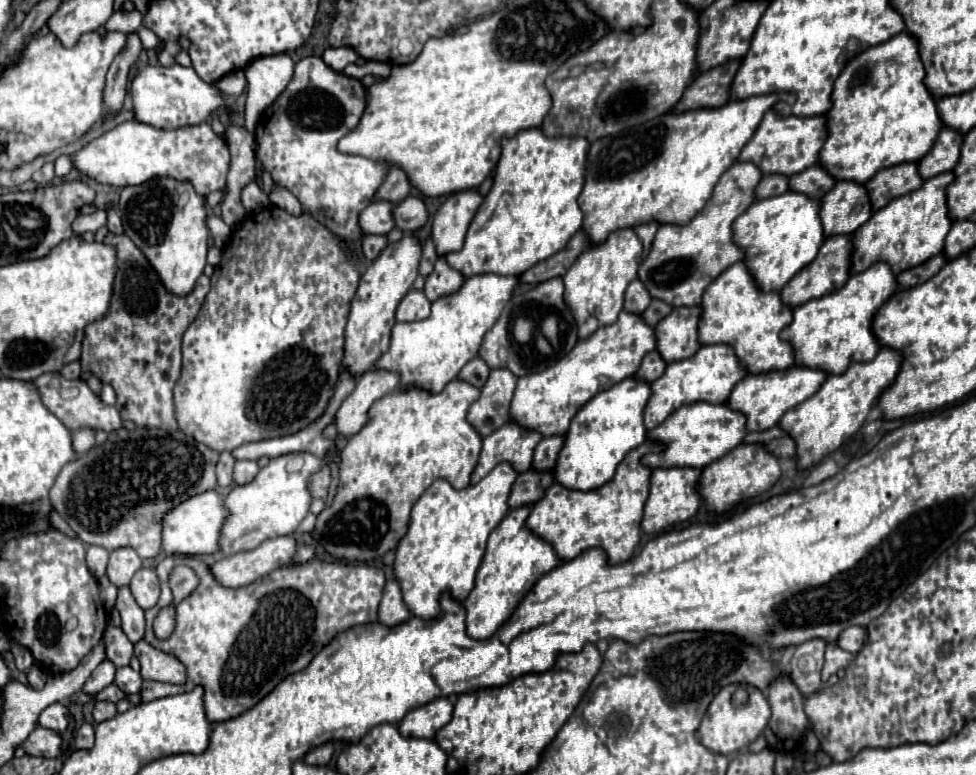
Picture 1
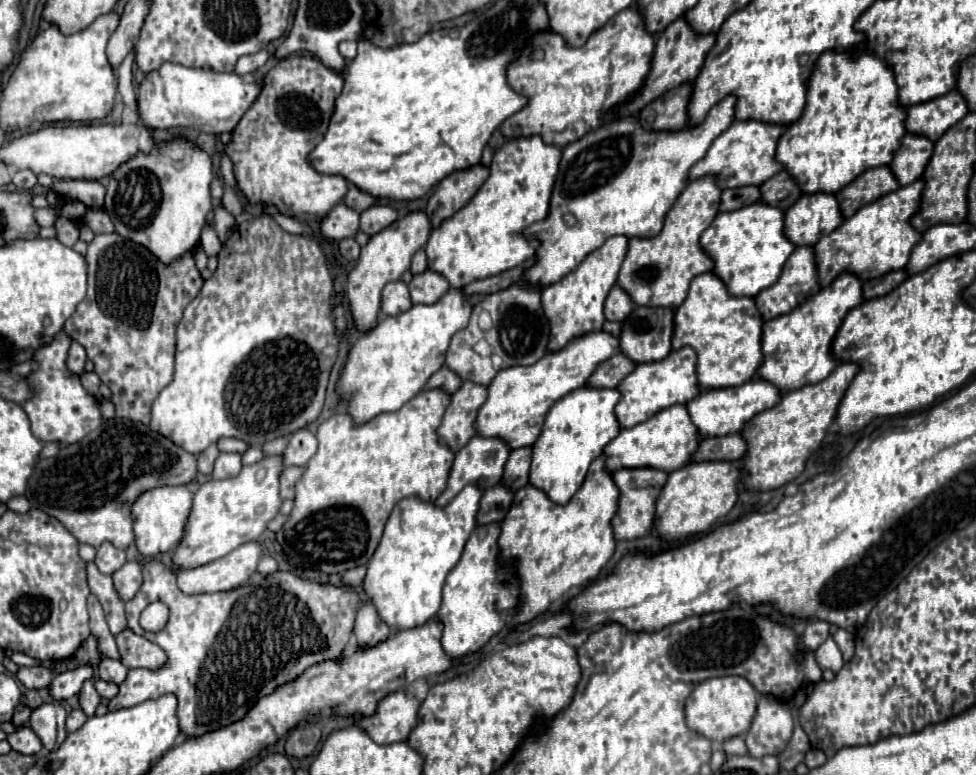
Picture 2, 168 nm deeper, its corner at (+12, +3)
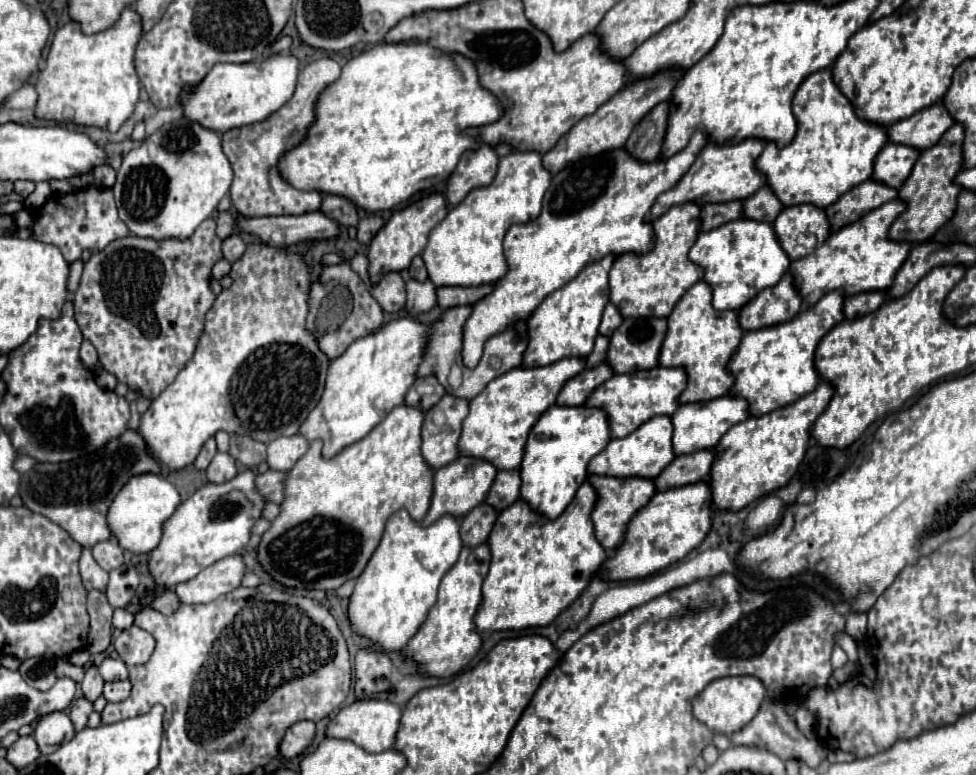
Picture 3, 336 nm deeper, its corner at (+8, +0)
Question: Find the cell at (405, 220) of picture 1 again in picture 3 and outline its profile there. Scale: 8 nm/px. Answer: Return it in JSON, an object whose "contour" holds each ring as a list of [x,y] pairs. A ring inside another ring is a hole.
{"contour":[[[366,216],[360,220],[358,224],[358,234],[356,234],[356,240],[362,244],[362,246],[368,246],[370,240],[376,236],[376,232],[384,226],[384,220],[380,216]]]}

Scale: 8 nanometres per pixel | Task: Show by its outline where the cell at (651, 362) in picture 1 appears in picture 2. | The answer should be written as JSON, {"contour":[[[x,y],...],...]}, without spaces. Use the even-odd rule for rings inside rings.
{"contour":[[[618,353],[616,357],[604,361],[604,365],[600,365],[600,369],[596,369],[596,373],[592,373],[592,381],[588,381],[588,385],[596,385],[596,387],[618,387],[618,383],[630,375],[636,369],[636,363],[626,357],[624,353]]]}

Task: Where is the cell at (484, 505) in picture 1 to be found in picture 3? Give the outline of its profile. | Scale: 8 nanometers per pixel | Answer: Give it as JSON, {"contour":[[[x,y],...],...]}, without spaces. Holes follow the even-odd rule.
{"contour":[[[406,510],[392,514],[376,552],[364,572],[356,578],[356,586],[348,602],[350,628],[358,636],[366,638],[374,648],[384,652],[402,650],[434,606],[442,576],[458,560],[462,550],[458,528],[460,524],[454,516],[442,516],[428,528],[422,528]]]}

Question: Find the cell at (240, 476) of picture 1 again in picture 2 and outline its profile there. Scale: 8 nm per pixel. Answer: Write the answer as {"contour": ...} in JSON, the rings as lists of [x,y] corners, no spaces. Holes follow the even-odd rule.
{"contour":[[[220,453],[220,457],[216,459],[212,477],[214,479],[230,479],[230,477],[236,477],[240,473],[240,469],[242,469],[242,463],[240,463],[238,453]]]}

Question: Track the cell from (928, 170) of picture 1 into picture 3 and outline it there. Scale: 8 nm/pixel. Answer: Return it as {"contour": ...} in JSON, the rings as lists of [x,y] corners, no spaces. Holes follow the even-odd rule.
{"contour":[[[886,144],[874,160],[872,180],[898,190],[900,184],[904,184],[904,180],[910,176],[916,156],[920,156],[920,152],[910,146]]]}

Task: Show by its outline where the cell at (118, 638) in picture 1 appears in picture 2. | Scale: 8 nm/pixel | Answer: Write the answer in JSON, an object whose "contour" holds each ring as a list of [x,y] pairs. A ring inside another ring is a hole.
{"contour":[[[90,635],[84,645],[80,645],[80,649],[76,651],[76,657],[70,657],[68,661],[60,661],[60,663],[52,663],[50,669],[56,671],[64,671],[64,669],[72,669],[72,667],[80,667],[80,665],[98,665],[102,661],[102,653],[98,649],[98,639],[94,635]]]}

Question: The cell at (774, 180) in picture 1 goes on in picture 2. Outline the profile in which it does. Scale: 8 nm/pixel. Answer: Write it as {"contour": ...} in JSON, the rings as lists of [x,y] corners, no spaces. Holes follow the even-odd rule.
{"contour":[[[756,185],[736,187],[736,189],[724,189],[722,203],[720,203],[720,211],[740,209],[744,205],[750,205],[750,203],[760,201],[760,197],[762,197],[762,193],[760,193],[760,187],[756,187]]]}

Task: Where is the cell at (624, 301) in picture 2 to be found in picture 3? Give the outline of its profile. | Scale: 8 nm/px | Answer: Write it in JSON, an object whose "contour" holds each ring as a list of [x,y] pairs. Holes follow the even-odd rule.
{"contour":[[[608,304],[608,306],[604,308],[604,314],[602,314],[602,322],[600,322],[598,332],[600,332],[602,336],[610,336],[620,324],[622,324],[622,316],[620,316],[618,308],[616,308],[614,304]]]}

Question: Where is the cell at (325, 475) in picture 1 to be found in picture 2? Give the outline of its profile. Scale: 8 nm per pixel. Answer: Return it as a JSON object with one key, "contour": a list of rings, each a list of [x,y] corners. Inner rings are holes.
{"contour":[[[286,467],[280,475],[280,497],[282,499],[294,499],[296,495],[296,483],[304,475],[304,467]]]}

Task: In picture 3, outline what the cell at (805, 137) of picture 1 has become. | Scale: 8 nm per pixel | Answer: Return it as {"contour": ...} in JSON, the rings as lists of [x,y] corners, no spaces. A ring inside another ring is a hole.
{"contour":[[[742,140],[742,142],[730,144],[730,146],[718,146],[718,144],[704,146],[700,150],[698,158],[694,160],[694,164],[690,166],[690,170],[680,178],[680,182],[656,198],[654,206],[648,210],[644,220],[654,222],[672,206],[686,204],[686,202],[694,202],[694,204],[702,206],[702,204],[746,200],[750,194],[754,194],[764,184],[764,176],[754,166],[756,158],[764,150],[764,146],[766,144],[762,140]]]}

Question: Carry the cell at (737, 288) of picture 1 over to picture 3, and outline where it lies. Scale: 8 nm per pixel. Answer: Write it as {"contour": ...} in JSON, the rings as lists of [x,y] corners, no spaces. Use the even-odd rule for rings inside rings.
{"contour":[[[696,282],[686,294],[678,300],[672,314],[668,316],[666,338],[660,348],[658,364],[664,368],[684,368],[688,376],[688,384],[684,392],[678,396],[680,404],[692,402],[708,402],[720,396],[726,396],[734,386],[734,378],[728,374],[726,364],[730,356],[736,352],[742,328],[738,324],[738,312],[726,310],[718,312],[712,308],[712,288],[706,282]]]}

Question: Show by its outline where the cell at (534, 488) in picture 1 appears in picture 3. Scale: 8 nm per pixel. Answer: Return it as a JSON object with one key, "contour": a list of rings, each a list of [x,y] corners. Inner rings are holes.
{"contour":[[[488,504],[476,506],[472,512],[468,512],[460,520],[460,538],[464,546],[478,546],[488,538],[488,532],[492,530],[492,524],[496,522],[498,512],[494,508],[488,508]]]}

